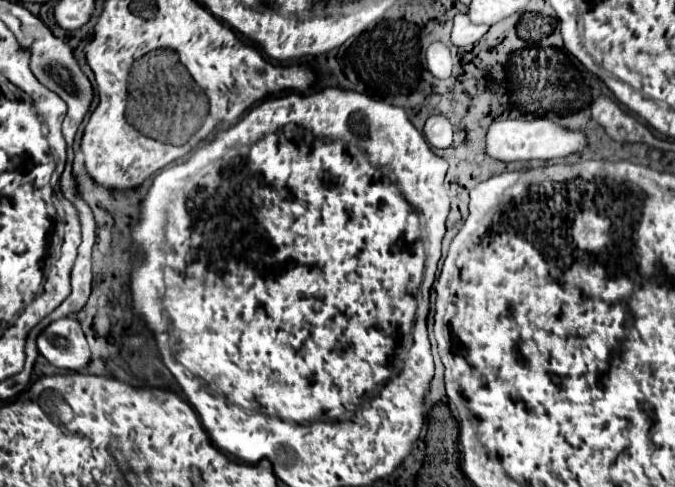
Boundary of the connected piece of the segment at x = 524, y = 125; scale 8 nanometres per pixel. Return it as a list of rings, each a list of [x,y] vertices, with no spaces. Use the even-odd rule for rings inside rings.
[[[503,119],[495,121],[487,133],[487,155],[499,161],[529,161],[529,159],[557,159],[581,153],[587,147],[587,137],[583,131],[565,129],[547,119]]]

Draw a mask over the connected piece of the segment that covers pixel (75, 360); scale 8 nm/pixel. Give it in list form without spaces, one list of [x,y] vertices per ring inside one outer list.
[[[69,317],[53,321],[37,337],[37,347],[51,365],[65,371],[81,371],[91,363],[91,351],[81,325]]]

